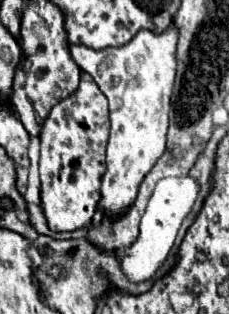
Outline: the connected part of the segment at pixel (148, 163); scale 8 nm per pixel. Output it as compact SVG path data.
M170 26L162 34L140 30L120 48L92 50L86 46L70 46L74 62L80 66L80 70L94 78L110 102L110 140L98 208L112 222L126 214L126 210L134 204L144 176L166 150L168 110L176 74L176 40L178 32L174 26Z

